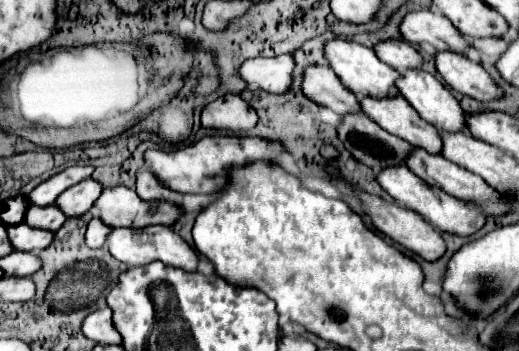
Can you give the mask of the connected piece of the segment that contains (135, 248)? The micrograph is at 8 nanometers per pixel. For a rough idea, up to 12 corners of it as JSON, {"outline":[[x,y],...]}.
{"outline":[[170,226],[112,228],[110,254],[126,266],[160,260],[196,270],[196,252]]}

